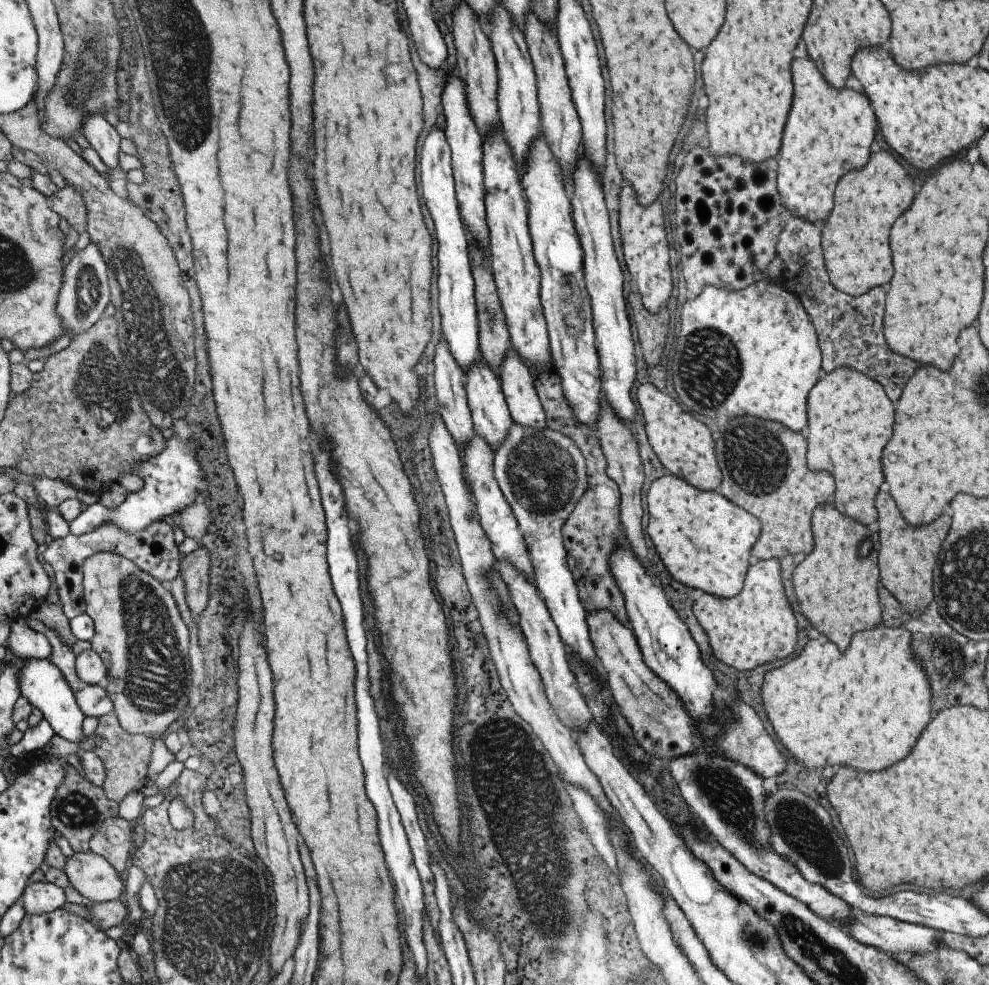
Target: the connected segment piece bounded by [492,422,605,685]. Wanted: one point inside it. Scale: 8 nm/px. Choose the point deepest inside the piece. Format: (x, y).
(541, 474)

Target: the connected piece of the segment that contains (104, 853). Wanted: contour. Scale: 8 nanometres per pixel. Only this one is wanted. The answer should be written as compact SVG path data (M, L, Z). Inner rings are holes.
M118 814L106 818L99 830L89 838L88 850L101 855L116 873L123 875L133 847L132 827L132 822L122 819Z

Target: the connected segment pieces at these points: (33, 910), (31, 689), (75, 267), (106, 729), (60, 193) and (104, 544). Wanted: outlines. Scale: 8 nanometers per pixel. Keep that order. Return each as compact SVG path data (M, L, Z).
M45 880L28 882L19 899L24 911L32 915L53 912L65 902L63 889Z
M23 658L16 675L20 696L41 712L54 734L68 741L80 741L81 722L85 716L76 705L74 694L60 670L49 659Z
M91 242L75 253L62 270L61 286L57 293L55 312L60 316L63 335L78 334L93 326L110 301L106 264L99 249Z
M107 713L97 718L97 726L92 737L95 746L91 751L104 764L104 781L101 786L103 794L110 801L118 803L128 792L141 790L147 780L146 774L152 753L153 737L125 732L113 713Z
M66 185L49 196L49 206L66 220L75 232L81 234L86 231L86 208L81 196L71 186Z
M162 519L157 522L153 521L151 524L133 534L120 529L115 523L105 521L98 524L91 532L82 535L75 536L68 532L67 536L64 536L62 539L54 541L48 540L46 549L40 554L40 558L42 562L47 562L53 569L52 582L56 585L59 605L63 614L68 619L72 619L74 616L85 613L85 601L81 582L82 572L80 568L87 557L95 553L115 553L134 562L137 568L149 573L156 581L165 582L165 580L167 580L167 582L169 582L177 576L178 570L180 569L177 559L179 558L179 551L177 542L173 541L171 525L166 524Z

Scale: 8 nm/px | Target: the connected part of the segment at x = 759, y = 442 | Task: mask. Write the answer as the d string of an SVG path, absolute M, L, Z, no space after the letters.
M733 418L725 424L725 430L714 441L717 464L722 474L715 492L729 502L741 506L760 522L760 533L753 543L750 555L758 561L781 559L787 554L809 554L813 548L811 513L817 505L825 504L833 496L833 478L827 472L811 472L805 468L805 440L789 432L785 426L760 418Z

